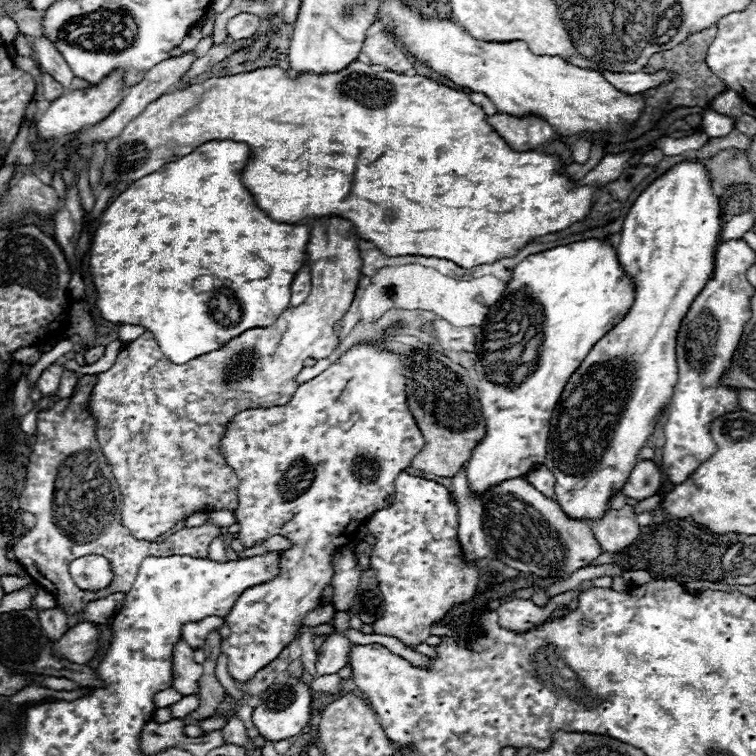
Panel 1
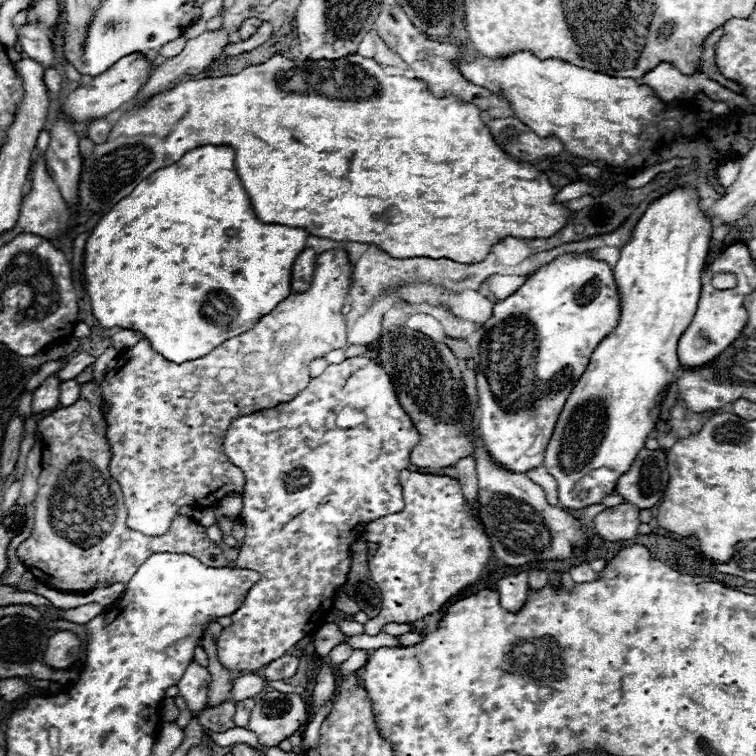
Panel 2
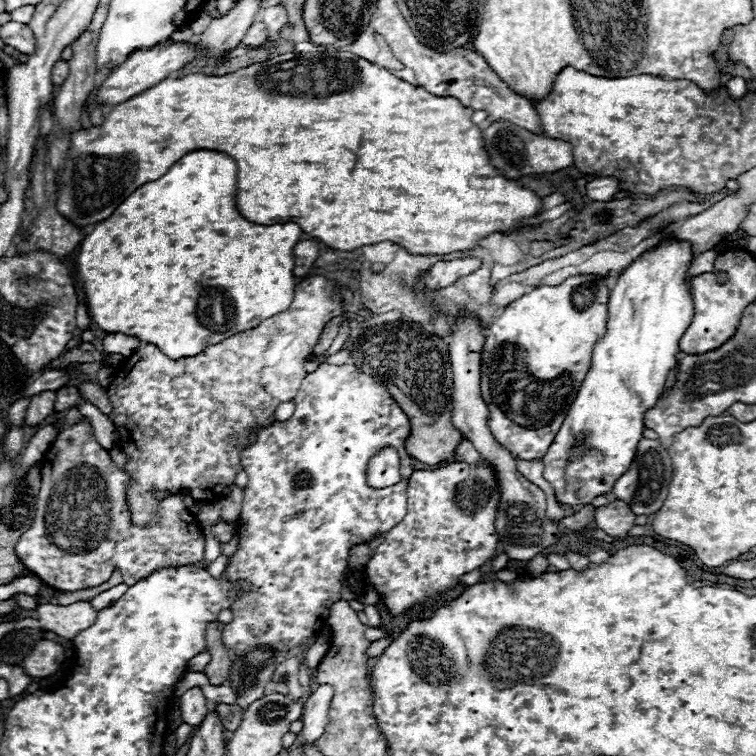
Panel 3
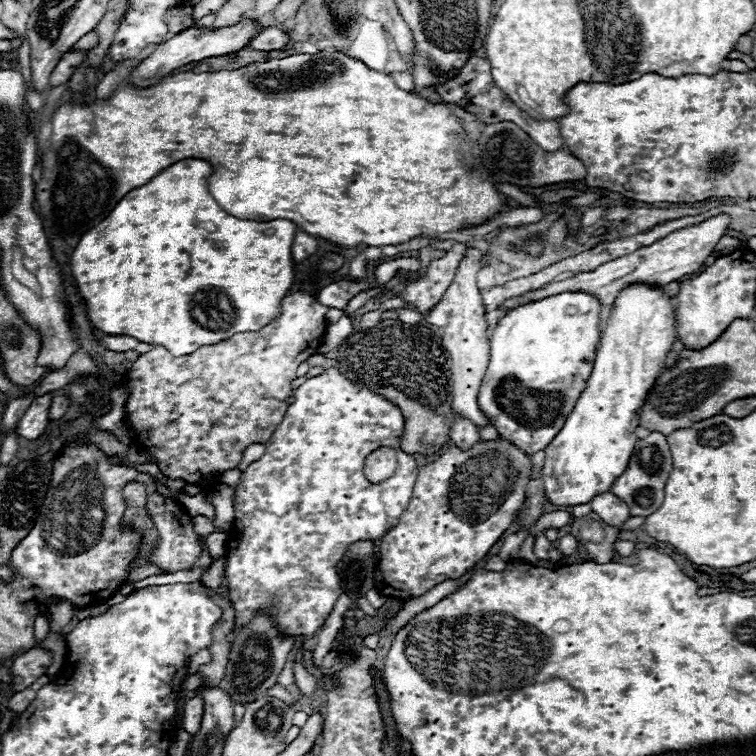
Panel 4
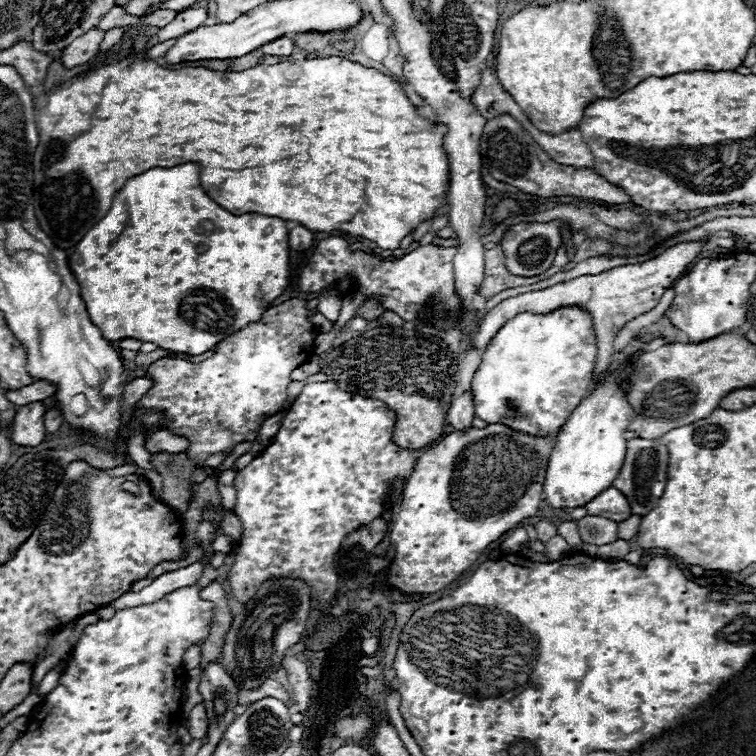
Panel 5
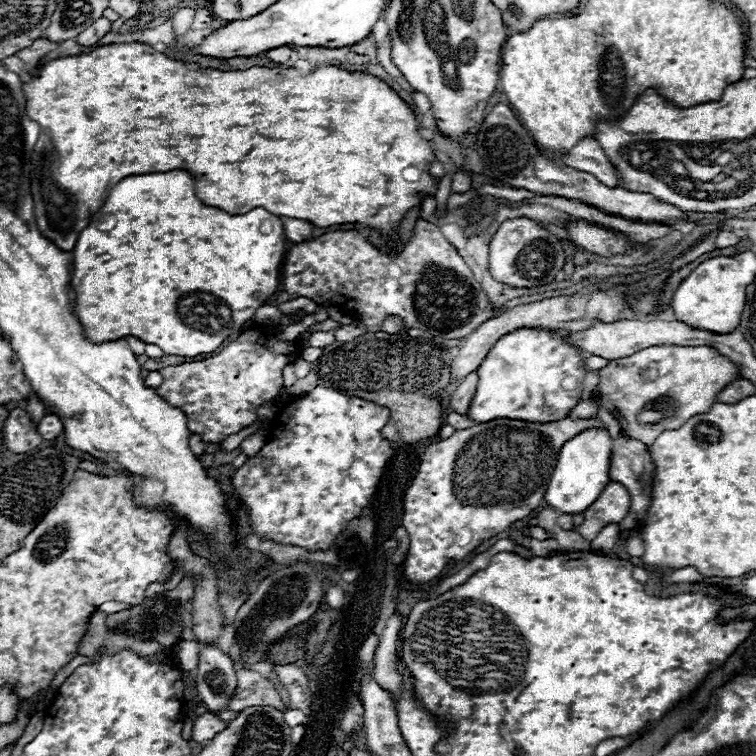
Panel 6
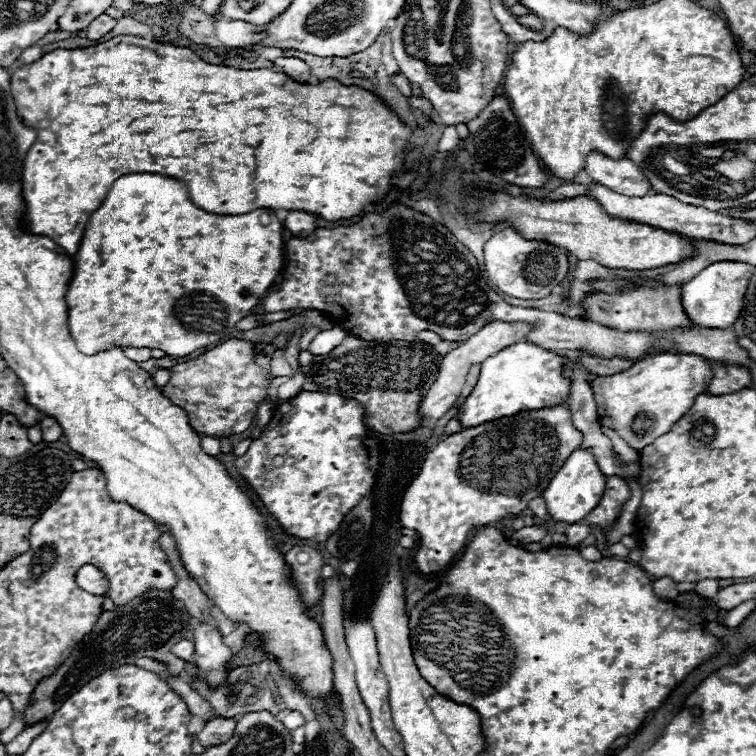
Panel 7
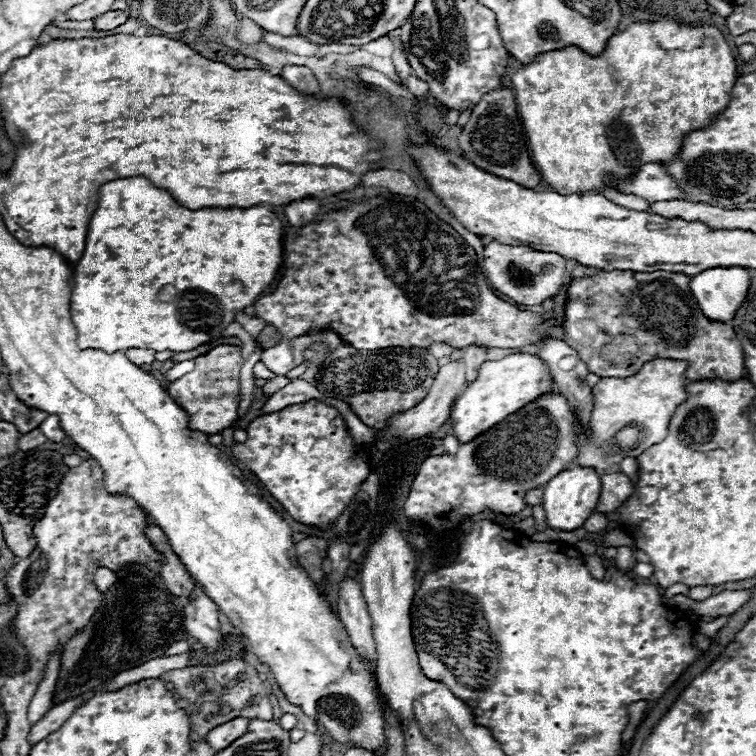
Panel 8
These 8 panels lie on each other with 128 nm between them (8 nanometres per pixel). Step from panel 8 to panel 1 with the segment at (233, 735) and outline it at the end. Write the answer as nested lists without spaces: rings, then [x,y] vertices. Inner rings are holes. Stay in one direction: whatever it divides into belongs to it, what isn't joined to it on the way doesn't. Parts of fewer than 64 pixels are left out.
[[[180,640],[174,648],[174,682],[172,686],[182,694],[182,696],[190,696],[190,694],[198,694],[200,692],[200,684],[198,680],[202,678],[202,664],[194,662],[192,656],[192,648]]]

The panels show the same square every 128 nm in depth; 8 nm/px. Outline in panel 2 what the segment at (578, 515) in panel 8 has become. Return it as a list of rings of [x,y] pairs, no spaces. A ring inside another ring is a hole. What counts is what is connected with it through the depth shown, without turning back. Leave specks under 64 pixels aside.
[[[676,188],[648,206],[636,224],[630,242],[620,250],[620,260],[614,266],[614,280],[620,294],[618,326],[606,336],[590,356],[590,364],[572,388],[562,414],[558,416],[550,444],[544,454],[544,468],[558,482],[558,502],[572,510],[582,510],[600,504],[604,496],[616,490],[616,482],[630,470],[636,454],[644,448],[648,434],[658,418],[660,398],[678,378],[680,360],[676,346],[680,336],[694,318],[700,298],[700,274],[710,250],[712,224],[700,212],[698,198],[690,188]]]

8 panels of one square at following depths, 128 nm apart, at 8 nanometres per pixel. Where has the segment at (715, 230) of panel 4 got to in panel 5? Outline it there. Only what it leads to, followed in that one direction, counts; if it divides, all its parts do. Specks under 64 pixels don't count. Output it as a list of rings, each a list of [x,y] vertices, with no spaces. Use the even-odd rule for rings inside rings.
[[[688,242],[688,244],[676,244],[668,250],[664,250],[660,256],[642,262],[642,264],[634,264],[634,266],[620,266],[608,272],[602,272],[598,276],[580,276],[576,280],[564,282],[564,284],[556,284],[552,288],[546,290],[536,290],[536,292],[528,292],[528,294],[518,294],[514,298],[508,298],[504,302],[500,302],[496,308],[492,308],[482,320],[480,326],[474,334],[474,342],[472,346],[478,350],[484,350],[486,344],[492,340],[492,336],[498,332],[498,328],[502,328],[502,324],[506,324],[508,320],[512,320],[514,316],[522,314],[522,312],[534,312],[534,314],[546,314],[546,312],[554,312],[554,308],[562,308],[562,306],[580,306],[584,308],[590,316],[592,316],[592,324],[594,324],[594,332],[596,332],[596,342],[598,342],[598,360],[596,360],[596,368],[594,368],[594,376],[592,376],[592,384],[590,390],[606,376],[610,364],[612,364],[612,342],[618,334],[618,330],[634,320],[640,314],[650,312],[662,298],[662,294],[674,286],[674,282],[678,280],[678,276],[688,268],[690,262],[696,260],[696,256],[704,250],[704,242]]]

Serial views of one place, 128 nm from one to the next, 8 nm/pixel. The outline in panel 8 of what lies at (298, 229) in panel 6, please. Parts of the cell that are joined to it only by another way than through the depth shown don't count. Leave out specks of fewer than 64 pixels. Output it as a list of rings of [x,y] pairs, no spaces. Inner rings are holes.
[[[302,198],[302,200],[286,204],[284,214],[292,226],[304,226],[304,224],[314,222],[318,214],[318,206],[320,206],[318,198]]]

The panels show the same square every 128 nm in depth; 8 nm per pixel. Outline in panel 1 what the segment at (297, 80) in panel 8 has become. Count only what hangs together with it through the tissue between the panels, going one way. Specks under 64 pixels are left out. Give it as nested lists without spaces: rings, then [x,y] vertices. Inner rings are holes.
[[[238,14],[228,22],[228,36],[234,40],[242,40],[248,38],[252,34],[256,34],[260,26],[260,18],[254,14]]]

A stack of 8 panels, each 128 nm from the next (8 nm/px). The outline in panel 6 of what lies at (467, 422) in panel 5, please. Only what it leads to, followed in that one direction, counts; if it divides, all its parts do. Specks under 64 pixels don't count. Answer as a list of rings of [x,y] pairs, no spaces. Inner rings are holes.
[[[472,372],[468,374],[460,384],[458,388],[452,392],[450,396],[450,408],[458,414],[466,414],[468,412],[468,406],[472,402],[472,396],[476,392],[476,384],[478,384],[478,374]]]

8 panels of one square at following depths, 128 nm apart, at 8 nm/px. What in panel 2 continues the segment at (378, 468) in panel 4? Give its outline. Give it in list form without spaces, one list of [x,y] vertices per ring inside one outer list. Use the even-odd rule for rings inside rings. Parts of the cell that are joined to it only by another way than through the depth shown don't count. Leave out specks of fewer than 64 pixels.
[[[402,470],[398,474],[402,492],[404,492],[404,510],[400,514],[390,514],[384,518],[378,518],[370,522],[362,538],[374,544],[380,544],[376,554],[368,562],[370,578],[374,584],[378,584],[382,592],[382,610],[376,618],[368,620],[364,624],[366,634],[374,636],[382,632],[382,626],[388,622],[414,622],[420,620],[432,612],[436,612],[446,600],[450,600],[456,592],[464,590],[472,582],[476,582],[492,554],[490,540],[482,528],[480,514],[478,514],[478,504],[472,506],[462,494],[460,482],[450,476],[434,476],[434,474],[420,474],[420,472],[410,472]]]

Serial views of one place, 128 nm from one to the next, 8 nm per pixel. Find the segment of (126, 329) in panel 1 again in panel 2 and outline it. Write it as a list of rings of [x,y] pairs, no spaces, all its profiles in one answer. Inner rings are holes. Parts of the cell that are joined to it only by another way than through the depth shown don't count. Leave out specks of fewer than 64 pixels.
[[[120,330],[120,332],[116,332],[116,334],[112,336],[112,346],[122,352],[122,350],[128,350],[128,348],[132,348],[134,344],[138,344],[142,338],[144,338],[144,336],[142,336],[140,332]]]

